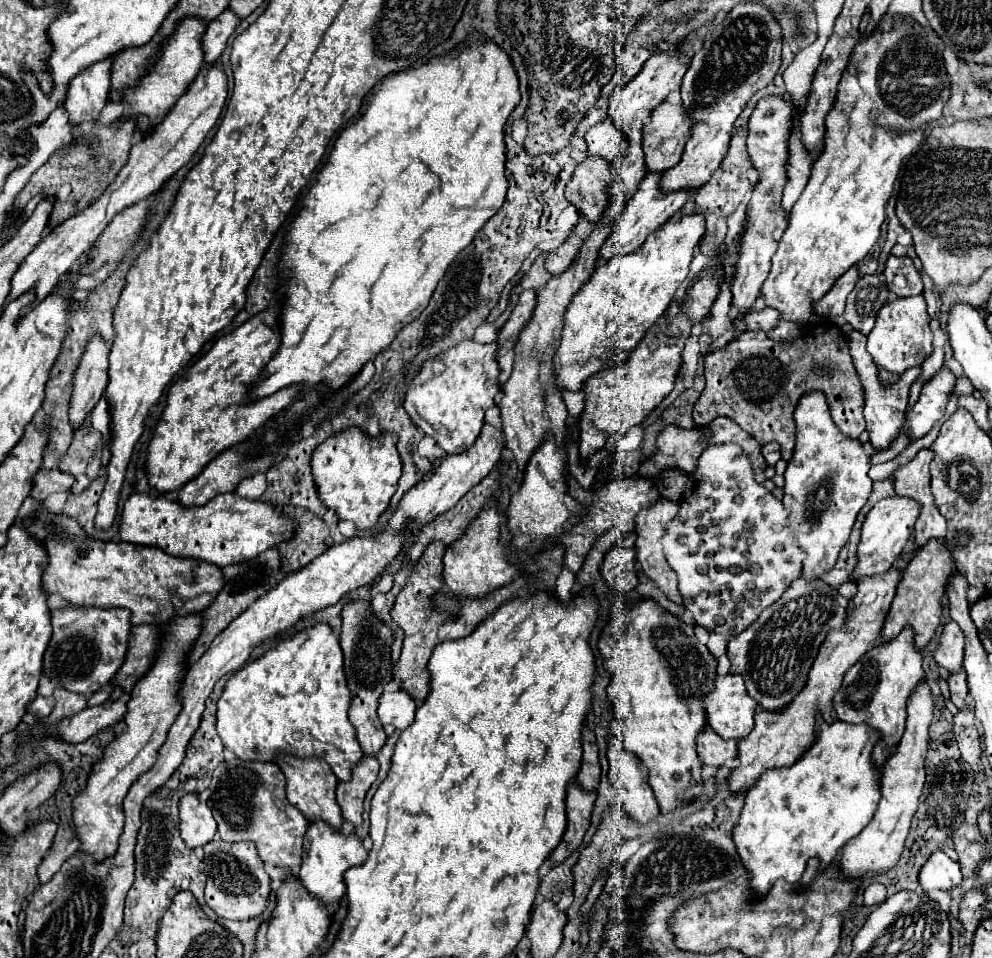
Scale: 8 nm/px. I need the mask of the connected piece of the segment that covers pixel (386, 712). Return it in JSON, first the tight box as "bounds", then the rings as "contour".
{"bounds":[378,689,416,731],"contour":[[[404,689],[382,693],[378,705],[378,717],[382,725],[390,723],[398,731],[404,731],[414,723],[414,715],[416,715],[416,703]]]}

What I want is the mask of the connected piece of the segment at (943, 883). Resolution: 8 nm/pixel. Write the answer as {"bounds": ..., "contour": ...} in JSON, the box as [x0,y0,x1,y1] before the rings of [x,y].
{"bounds":[918,851,962,891],"contour":[[[934,851],[918,873],[918,883],[924,891],[952,889],[960,885],[960,881],[962,881],[960,865],[942,851]]]}

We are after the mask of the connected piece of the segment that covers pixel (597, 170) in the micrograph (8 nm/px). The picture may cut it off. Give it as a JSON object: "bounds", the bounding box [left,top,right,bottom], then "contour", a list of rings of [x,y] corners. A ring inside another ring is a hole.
{"bounds":[564,157,610,223],"contour":[[[588,157],[574,169],[572,179],[566,185],[564,197],[578,209],[582,217],[596,223],[600,221],[600,213],[604,213],[604,205],[608,205],[610,183],[610,163]]]}

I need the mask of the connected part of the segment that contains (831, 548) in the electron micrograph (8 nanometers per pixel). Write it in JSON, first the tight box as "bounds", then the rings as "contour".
{"bounds":[784,393,872,579],"contour":[[[822,393],[804,395],[796,407],[794,419],[796,449],[786,469],[784,505],[790,509],[792,531],[806,551],[804,579],[818,579],[834,567],[858,511],[872,493],[872,479],[868,477],[870,453],[860,441],[852,441],[836,431]]]}

